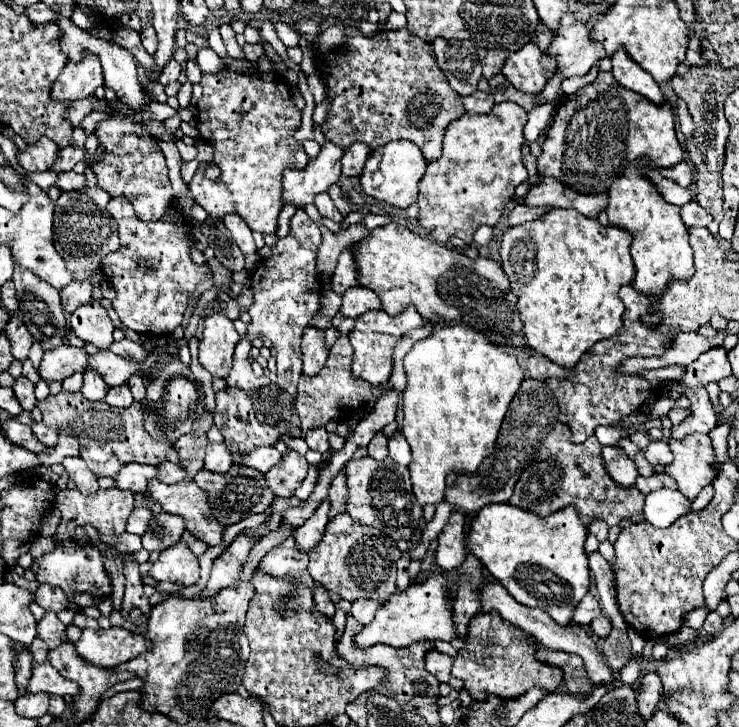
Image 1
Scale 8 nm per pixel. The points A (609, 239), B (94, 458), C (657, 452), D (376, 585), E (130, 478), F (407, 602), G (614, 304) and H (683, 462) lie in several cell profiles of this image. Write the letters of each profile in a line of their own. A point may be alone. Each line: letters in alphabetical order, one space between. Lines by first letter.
A G
B
C
D
E
F
H

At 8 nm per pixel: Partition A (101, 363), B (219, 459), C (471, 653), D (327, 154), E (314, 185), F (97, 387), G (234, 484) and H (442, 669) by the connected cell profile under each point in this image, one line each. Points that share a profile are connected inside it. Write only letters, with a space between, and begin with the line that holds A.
A
B
C
D E
F
G
H

